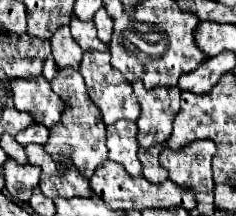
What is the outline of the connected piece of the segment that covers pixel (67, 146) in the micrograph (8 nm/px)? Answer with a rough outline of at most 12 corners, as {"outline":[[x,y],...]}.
{"outline":[[72,67],[50,81],[64,101],[44,151],[90,179],[108,159],[106,125]]}

